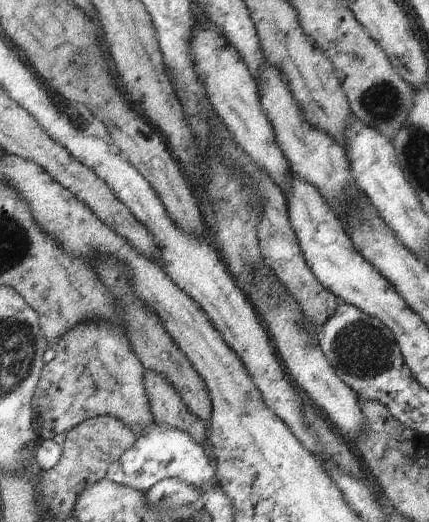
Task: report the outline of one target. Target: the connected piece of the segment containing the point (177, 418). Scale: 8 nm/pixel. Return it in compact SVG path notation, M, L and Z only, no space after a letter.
M151 370L144 372L144 380L154 423L180 429L197 443L203 443L208 433L208 425L187 409L175 388L162 375Z

